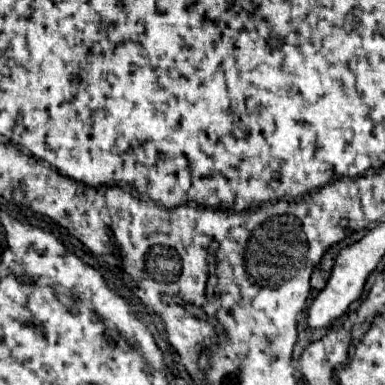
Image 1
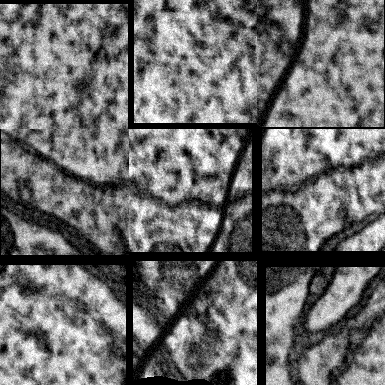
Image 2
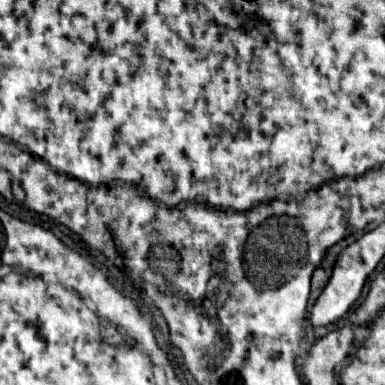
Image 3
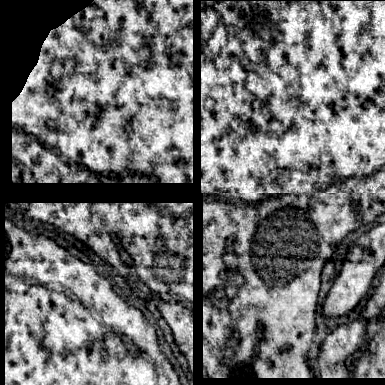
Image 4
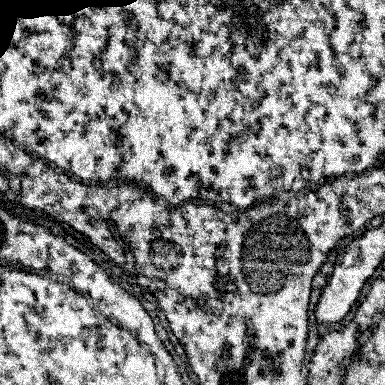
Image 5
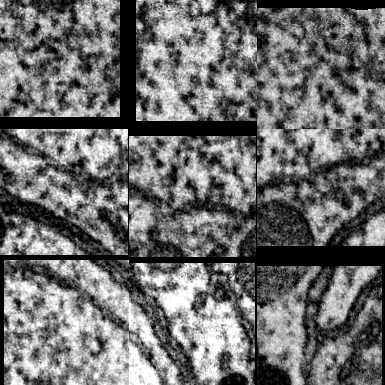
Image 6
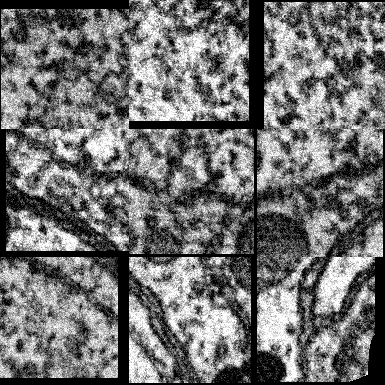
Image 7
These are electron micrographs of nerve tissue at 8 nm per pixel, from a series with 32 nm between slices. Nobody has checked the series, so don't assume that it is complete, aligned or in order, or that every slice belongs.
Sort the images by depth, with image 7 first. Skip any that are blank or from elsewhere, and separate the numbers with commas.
7, 6, 5, 4, 3, 2, 1

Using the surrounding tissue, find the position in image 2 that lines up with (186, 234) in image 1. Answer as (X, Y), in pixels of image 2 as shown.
(190, 233)

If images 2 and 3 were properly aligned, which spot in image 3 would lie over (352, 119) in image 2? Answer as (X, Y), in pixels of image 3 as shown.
(365, 125)

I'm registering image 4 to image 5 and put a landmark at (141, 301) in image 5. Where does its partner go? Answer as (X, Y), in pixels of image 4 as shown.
(145, 311)

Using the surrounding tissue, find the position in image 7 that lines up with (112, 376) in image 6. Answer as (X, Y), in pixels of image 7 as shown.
(97, 365)

